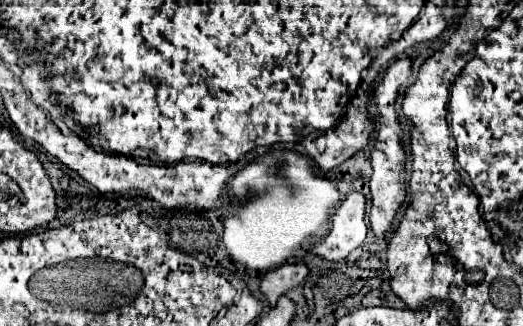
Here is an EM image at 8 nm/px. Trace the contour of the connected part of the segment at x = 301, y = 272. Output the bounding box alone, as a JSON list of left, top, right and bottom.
[261,262,307,306]

